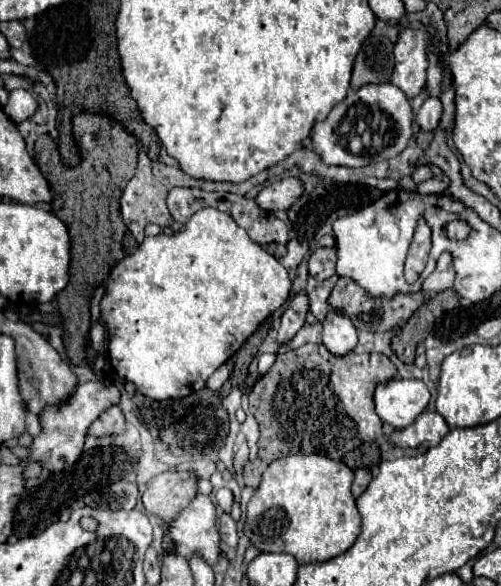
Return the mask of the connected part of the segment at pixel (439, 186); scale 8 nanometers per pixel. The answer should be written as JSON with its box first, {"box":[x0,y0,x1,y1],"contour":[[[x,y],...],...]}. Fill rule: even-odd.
{"box":[418,178,448,194],"contour":[[[430,178],[430,180],[426,180],[426,182],[422,182],[422,184],[418,186],[418,192],[420,192],[420,194],[444,194],[446,188],[448,188],[448,184],[446,184],[444,180],[440,180],[440,178]]]}

